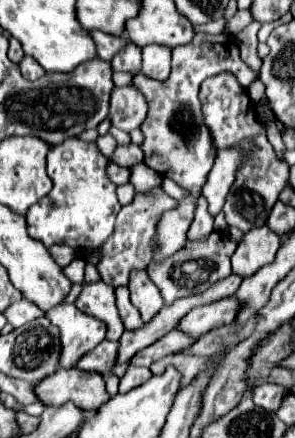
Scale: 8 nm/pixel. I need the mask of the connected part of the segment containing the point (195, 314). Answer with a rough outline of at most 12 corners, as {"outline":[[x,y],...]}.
{"outline":[[237,297],[191,309],[175,329],[199,339],[229,325],[239,313]]}

